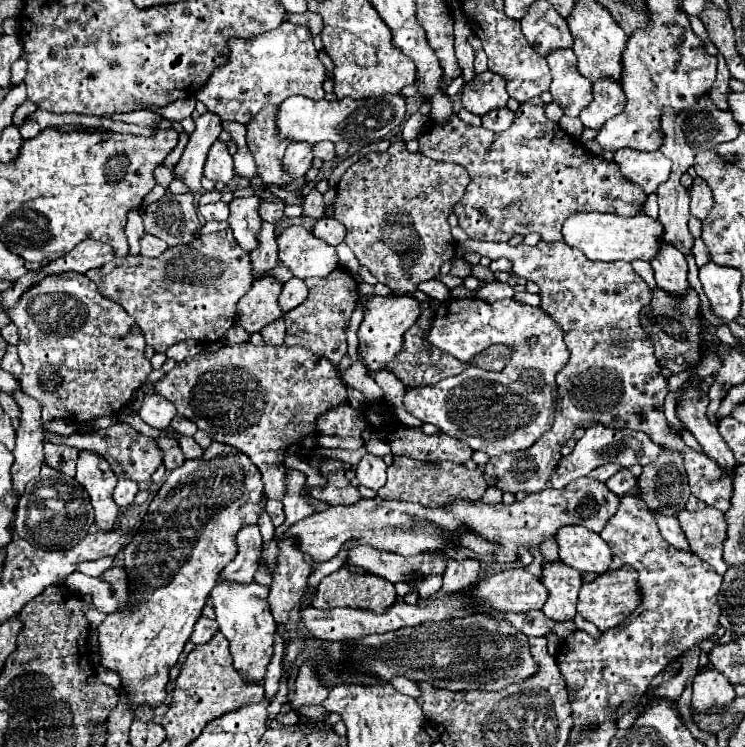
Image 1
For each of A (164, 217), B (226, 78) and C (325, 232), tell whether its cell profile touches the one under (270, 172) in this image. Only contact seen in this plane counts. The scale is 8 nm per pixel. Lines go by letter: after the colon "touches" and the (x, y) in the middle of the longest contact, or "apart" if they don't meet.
A: apart
B: touches (260, 111)
C: apart

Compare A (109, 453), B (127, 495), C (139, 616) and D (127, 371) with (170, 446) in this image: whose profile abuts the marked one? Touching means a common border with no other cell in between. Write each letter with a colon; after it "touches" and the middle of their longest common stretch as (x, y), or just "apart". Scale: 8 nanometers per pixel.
A: touches (158, 451)
B: apart
C: touches (177, 467)
D: apart

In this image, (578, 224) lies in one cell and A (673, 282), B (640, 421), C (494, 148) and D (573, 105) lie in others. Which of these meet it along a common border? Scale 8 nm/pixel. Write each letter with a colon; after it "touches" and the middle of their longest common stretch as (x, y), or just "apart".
A: touches (657, 249)
B: touches (590, 258)
C: touches (593, 211)
D: apart

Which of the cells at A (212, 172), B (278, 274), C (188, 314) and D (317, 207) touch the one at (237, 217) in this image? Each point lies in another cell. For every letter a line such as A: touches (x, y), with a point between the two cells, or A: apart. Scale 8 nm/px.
A: apart
B: apart
C: touches (237, 241)
D: apart

